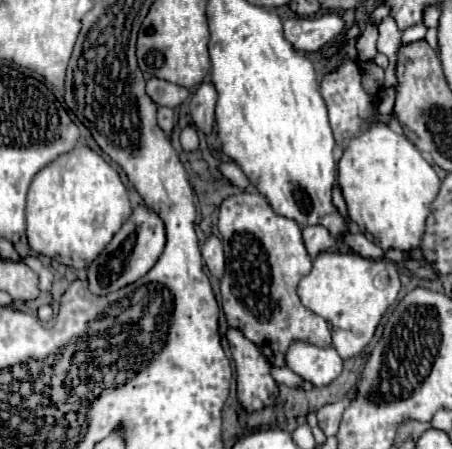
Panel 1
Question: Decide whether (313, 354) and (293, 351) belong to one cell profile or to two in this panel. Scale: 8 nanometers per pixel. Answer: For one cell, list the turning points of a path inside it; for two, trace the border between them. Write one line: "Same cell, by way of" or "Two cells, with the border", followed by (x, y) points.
Same cell, by way of (303, 352)

